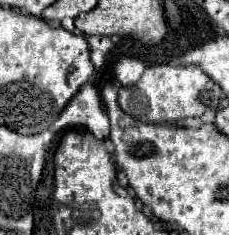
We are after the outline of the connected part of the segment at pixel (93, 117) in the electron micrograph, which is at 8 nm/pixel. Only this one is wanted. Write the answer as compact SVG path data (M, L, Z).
M91 81L79 89L79 93L67 103L63 113L51 125L53 131L69 129L69 127L87 127L97 139L109 137L109 117L103 109L101 97Z

